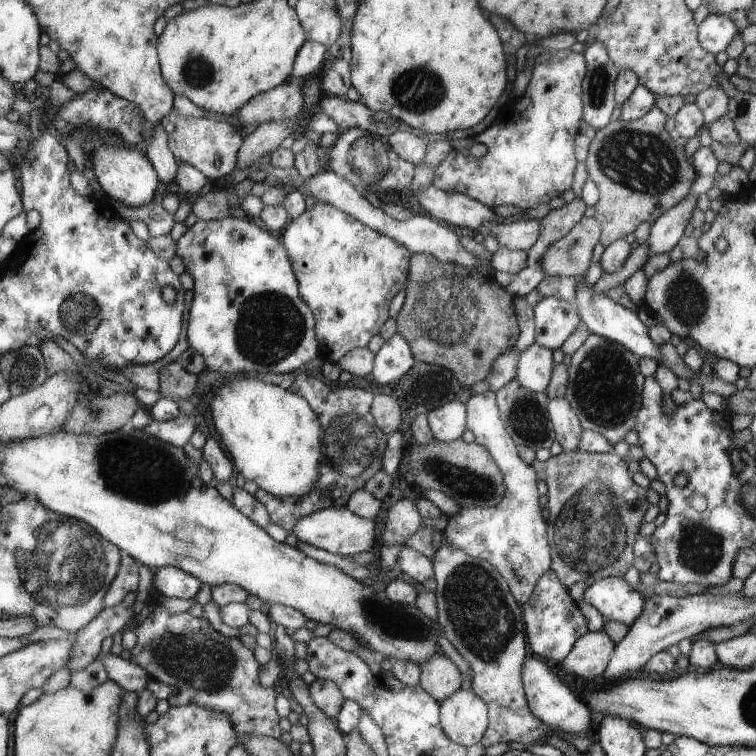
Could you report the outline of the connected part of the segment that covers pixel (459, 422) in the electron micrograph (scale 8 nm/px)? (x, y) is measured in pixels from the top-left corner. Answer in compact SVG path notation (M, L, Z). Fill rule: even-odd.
M450 401L427 413L426 418L433 436L442 442L454 442L466 432L466 406Z

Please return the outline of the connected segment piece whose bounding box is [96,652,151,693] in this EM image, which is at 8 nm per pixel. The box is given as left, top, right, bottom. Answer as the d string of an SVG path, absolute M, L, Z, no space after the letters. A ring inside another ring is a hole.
M100 652L96 656L109 671L109 678L118 683L123 691L138 693L151 681L150 675L134 661L110 653Z

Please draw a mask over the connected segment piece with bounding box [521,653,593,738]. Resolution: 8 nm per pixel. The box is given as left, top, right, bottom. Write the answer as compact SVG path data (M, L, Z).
M529 654L524 660L524 669L522 670L524 677L524 686L527 703L530 712L544 722L550 728L558 728L575 736L590 736L592 731L592 716L585 704L582 704L576 694L570 690L570 687L558 678L557 674L552 672L552 664L544 661L534 654Z

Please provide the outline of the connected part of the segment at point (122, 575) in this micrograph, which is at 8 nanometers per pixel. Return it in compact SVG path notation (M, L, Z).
M126 554L122 557L120 572L114 578L113 584L109 586L109 592L104 598L104 608L118 606L124 598L130 594L137 594L140 583L140 564L131 556Z

